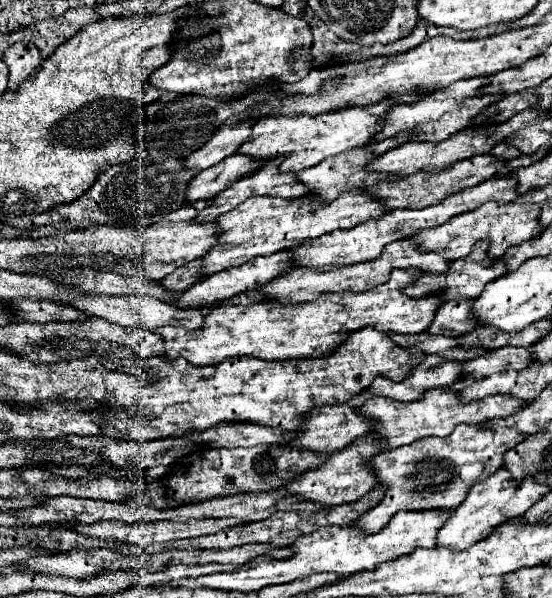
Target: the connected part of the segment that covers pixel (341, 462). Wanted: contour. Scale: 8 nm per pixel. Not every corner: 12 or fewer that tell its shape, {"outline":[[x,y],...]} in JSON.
{"outline":[[358,437],[284,489],[322,505],[378,485],[376,437]]}

